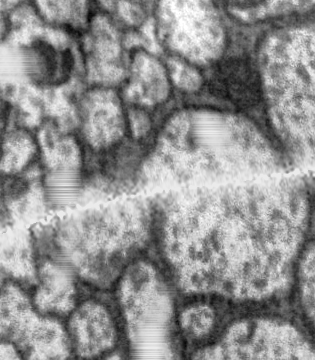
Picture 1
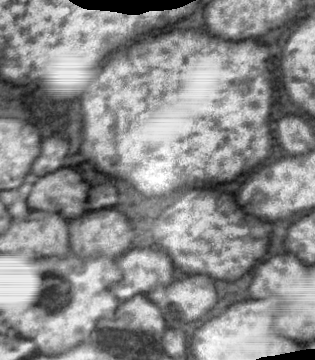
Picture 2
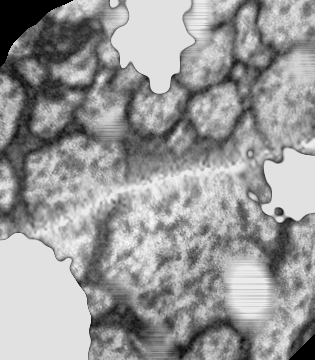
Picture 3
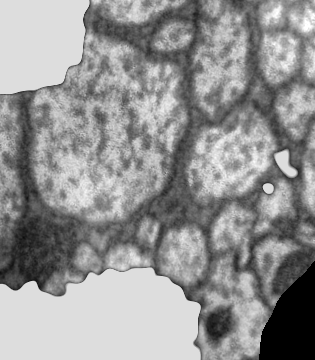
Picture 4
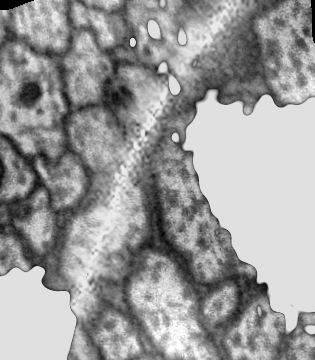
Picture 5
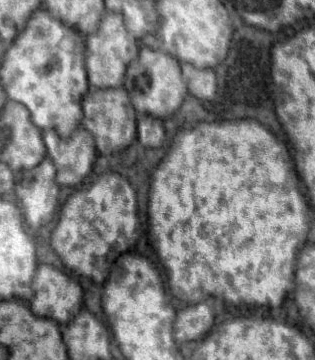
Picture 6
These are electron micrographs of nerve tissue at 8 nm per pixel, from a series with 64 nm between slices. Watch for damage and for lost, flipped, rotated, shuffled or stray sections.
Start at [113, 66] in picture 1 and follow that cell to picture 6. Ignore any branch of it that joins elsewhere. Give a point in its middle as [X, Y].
[108, 52]

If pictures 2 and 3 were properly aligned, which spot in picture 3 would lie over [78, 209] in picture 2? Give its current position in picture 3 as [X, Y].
[191, 109]

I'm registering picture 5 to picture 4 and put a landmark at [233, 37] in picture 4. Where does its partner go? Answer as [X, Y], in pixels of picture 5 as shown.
[165, 332]

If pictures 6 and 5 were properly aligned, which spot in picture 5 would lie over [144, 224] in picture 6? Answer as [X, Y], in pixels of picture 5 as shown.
[156, 215]

